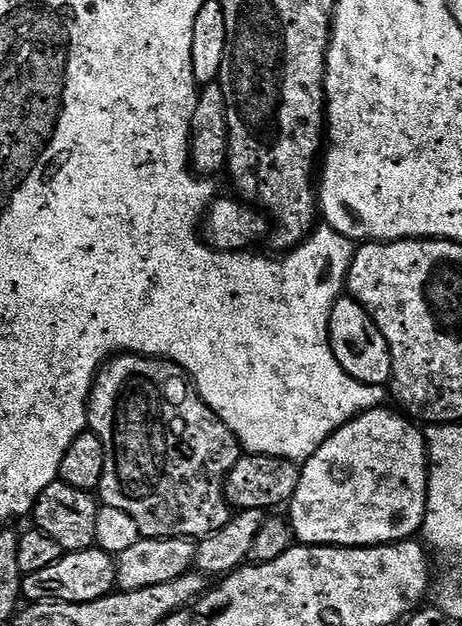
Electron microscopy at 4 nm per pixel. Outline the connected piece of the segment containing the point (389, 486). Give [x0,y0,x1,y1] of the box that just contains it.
[289,406,431,548]

